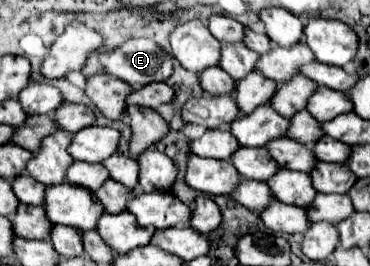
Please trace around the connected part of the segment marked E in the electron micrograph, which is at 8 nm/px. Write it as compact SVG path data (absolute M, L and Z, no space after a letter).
M138 38L128 40L122 48L98 54L104 70L132 88L166 80L172 74L172 56L156 42Z

